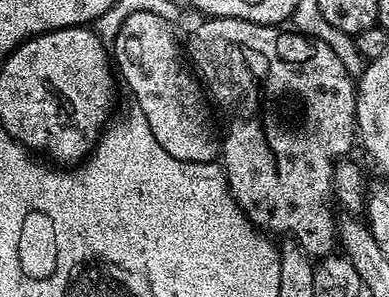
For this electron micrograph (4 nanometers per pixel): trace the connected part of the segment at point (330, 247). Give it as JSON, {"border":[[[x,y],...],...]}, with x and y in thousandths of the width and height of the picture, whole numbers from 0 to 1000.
{"border":[[[573,54],[519,61],[512,71],[512,81],[491,101],[488,125],[473,135],[473,175],[496,239],[514,259],[537,333],[558,360],[563,350],[573,384],[581,387],[581,458],[576,444],[566,471],[566,549],[571,576],[581,582],[581,609],[591,630],[596,667],[612,684],[612,704],[640,734],[656,768],[676,785],[702,788],[707,798],[735,795],[725,801],[743,801],[753,818],[774,828],[789,862],[799,869],[830,869],[851,859],[864,835],[864,727],[861,717],[848,717],[859,643],[859,559],[871,539],[897,529],[902,522],[900,495],[915,485],[913,259],[900,256],[895,236],[884,236],[884,209],[874,209],[874,195],[864,195],[864,182],[853,182],[853,155],[799,121],[779,121],[763,101],[725,108],[735,101],[699,81],[661,81],[617,61],[576,61]]]}

